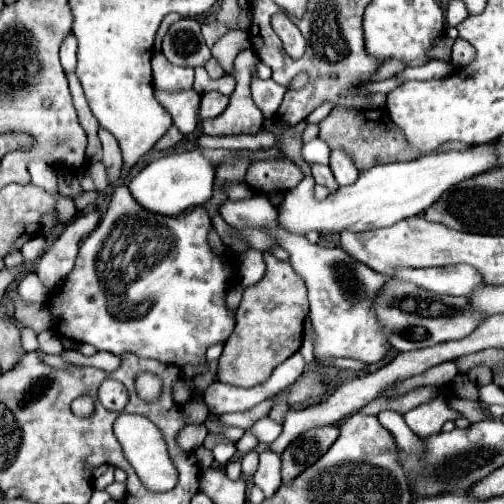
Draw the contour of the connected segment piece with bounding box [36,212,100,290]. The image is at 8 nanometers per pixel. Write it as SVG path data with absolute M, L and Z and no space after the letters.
M98 212L78 214L72 222L66 224L64 232L52 242L52 246L38 260L36 274L48 290L54 290L74 268L74 260L78 254L78 244L84 236L88 236L100 222Z

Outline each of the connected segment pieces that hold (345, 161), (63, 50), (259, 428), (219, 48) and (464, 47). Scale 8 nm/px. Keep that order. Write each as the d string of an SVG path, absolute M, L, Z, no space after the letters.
M332 150L330 154L330 168L334 172L334 178L340 186L348 186L356 182L358 170L352 164L352 158L344 150Z
M72 32L64 38L62 46L60 46L60 60L64 66L64 72L72 72L76 68L76 38L72 36Z
M262 418L252 426L252 434L256 436L256 440L264 444L272 444L280 436L280 432L282 432L282 426L270 418Z
M234 30L224 34L214 46L212 46L212 56L218 60L218 64L224 68L226 74L234 74L234 58L238 56L240 50L250 48L250 40L246 32Z
M456 40L454 46L452 46L452 64L456 68L462 68L466 66L470 60L474 58L474 48L466 42L466 40Z

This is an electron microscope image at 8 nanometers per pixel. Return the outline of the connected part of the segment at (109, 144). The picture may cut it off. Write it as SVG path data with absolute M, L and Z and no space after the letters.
M100 128L98 136L100 136L102 146L104 146L104 160L102 162L104 162L104 166L108 166L108 184L116 186L120 182L120 170L122 170L122 156L120 156L118 142L104 128Z

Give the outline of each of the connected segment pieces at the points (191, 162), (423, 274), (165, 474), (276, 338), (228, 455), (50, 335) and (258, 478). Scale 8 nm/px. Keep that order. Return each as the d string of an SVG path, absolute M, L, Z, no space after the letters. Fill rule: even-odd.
M176 152L166 154L158 160L152 160L146 168L142 168L128 184L132 196L142 204L146 210L164 214L164 216L178 216L192 206L206 204L212 196L212 184L216 178L216 164L208 162L208 158L198 152Z
M466 264L444 266L444 268L396 268L394 276L398 280L408 280L420 288L436 294L470 296L478 286L484 284L480 272Z
M122 414L114 424L114 434L120 440L128 462L132 464L144 486L156 492L166 492L176 486L177 470L168 456L166 442L159 429L148 418L136 414Z
M264 254L266 276L244 290L242 302L236 312L236 328L224 344L224 352L218 364L218 380L252 388L270 378L272 370L290 358L302 344L302 322L308 314L308 298L304 280L284 260ZM284 322L292 322L292 328Z
M218 444L214 450L214 460L216 464L224 466L228 460L232 460L232 456L236 454L236 446L234 444Z
M52 330L40 332L38 334L38 344L40 344L40 350L46 352L46 354L62 354L62 350L64 350L60 338Z
M262 452L260 454L260 466L258 472L254 474L256 486L262 488L264 498L272 498L276 494L276 488L280 488L282 478L280 478L280 458L272 452Z

